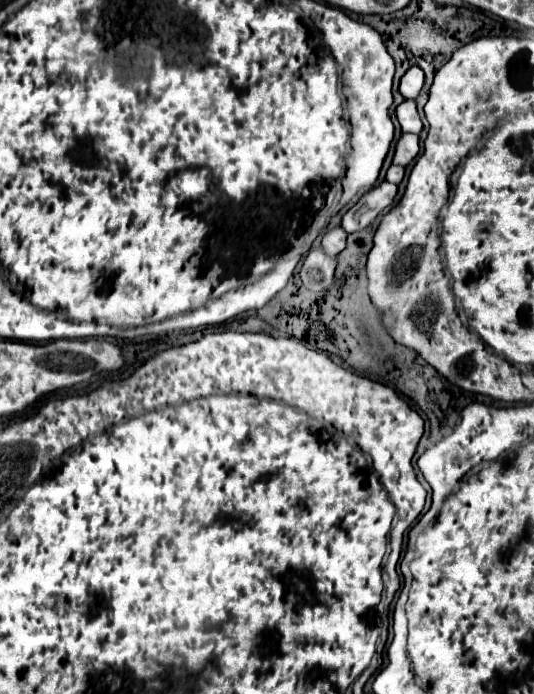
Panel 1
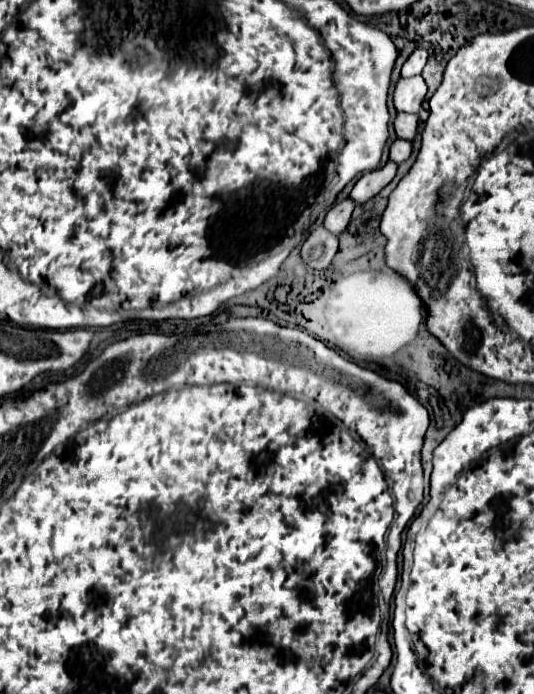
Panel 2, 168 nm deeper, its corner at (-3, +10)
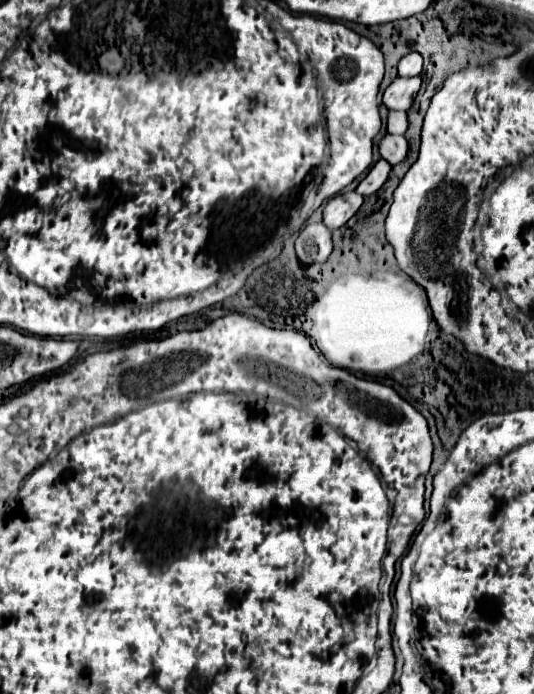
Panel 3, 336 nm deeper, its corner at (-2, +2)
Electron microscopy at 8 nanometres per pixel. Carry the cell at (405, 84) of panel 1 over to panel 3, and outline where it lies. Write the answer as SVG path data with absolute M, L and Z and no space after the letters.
M408 53L398 63L398 75L400 77L420 75L420 71L422 71L422 55L420 53Z

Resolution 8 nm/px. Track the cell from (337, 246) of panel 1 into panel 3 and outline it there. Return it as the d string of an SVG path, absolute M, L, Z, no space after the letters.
M344 191L340 195L334 195L332 199L328 199L322 217L324 223L330 229L338 229L342 227L362 205L362 195L358 195L356 191Z

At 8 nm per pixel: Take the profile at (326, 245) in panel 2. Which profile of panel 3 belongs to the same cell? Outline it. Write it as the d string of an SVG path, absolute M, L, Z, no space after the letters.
M308 223L298 239L296 253L302 263L324 263L332 253L332 233L324 223Z

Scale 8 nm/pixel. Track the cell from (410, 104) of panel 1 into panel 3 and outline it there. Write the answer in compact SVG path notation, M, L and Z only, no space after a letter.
M396 77L384 91L384 105L388 109L408 111L420 89L420 77Z

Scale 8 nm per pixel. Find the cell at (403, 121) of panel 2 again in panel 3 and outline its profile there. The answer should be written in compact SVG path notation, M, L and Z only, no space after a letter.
M390 111L388 113L388 133L404 135L408 129L408 119L404 111Z

